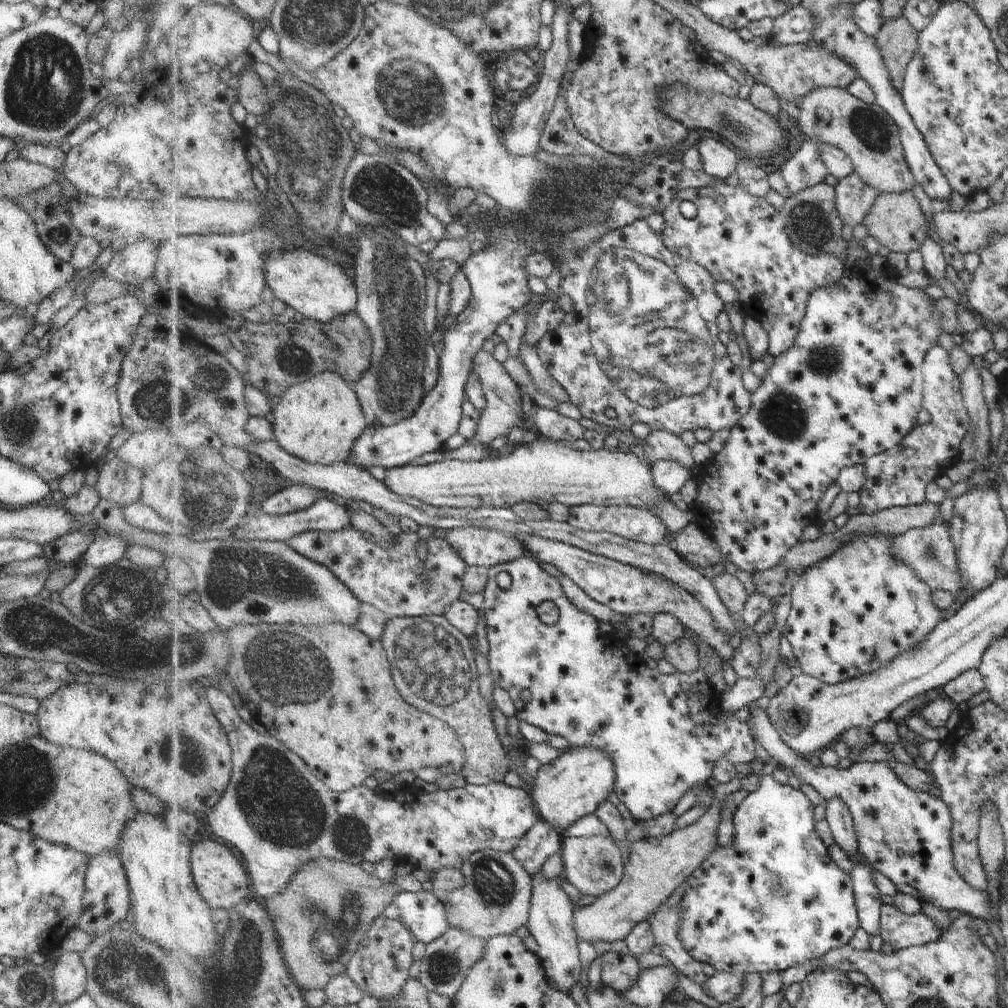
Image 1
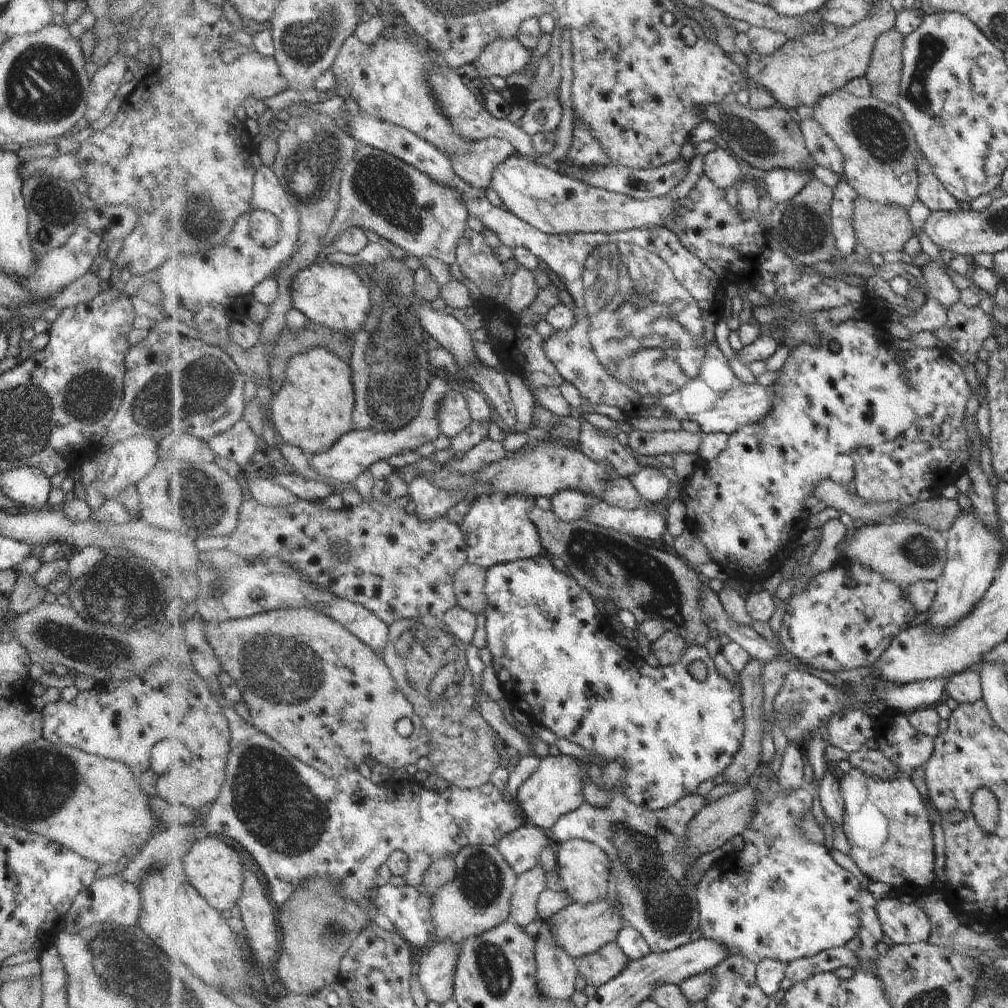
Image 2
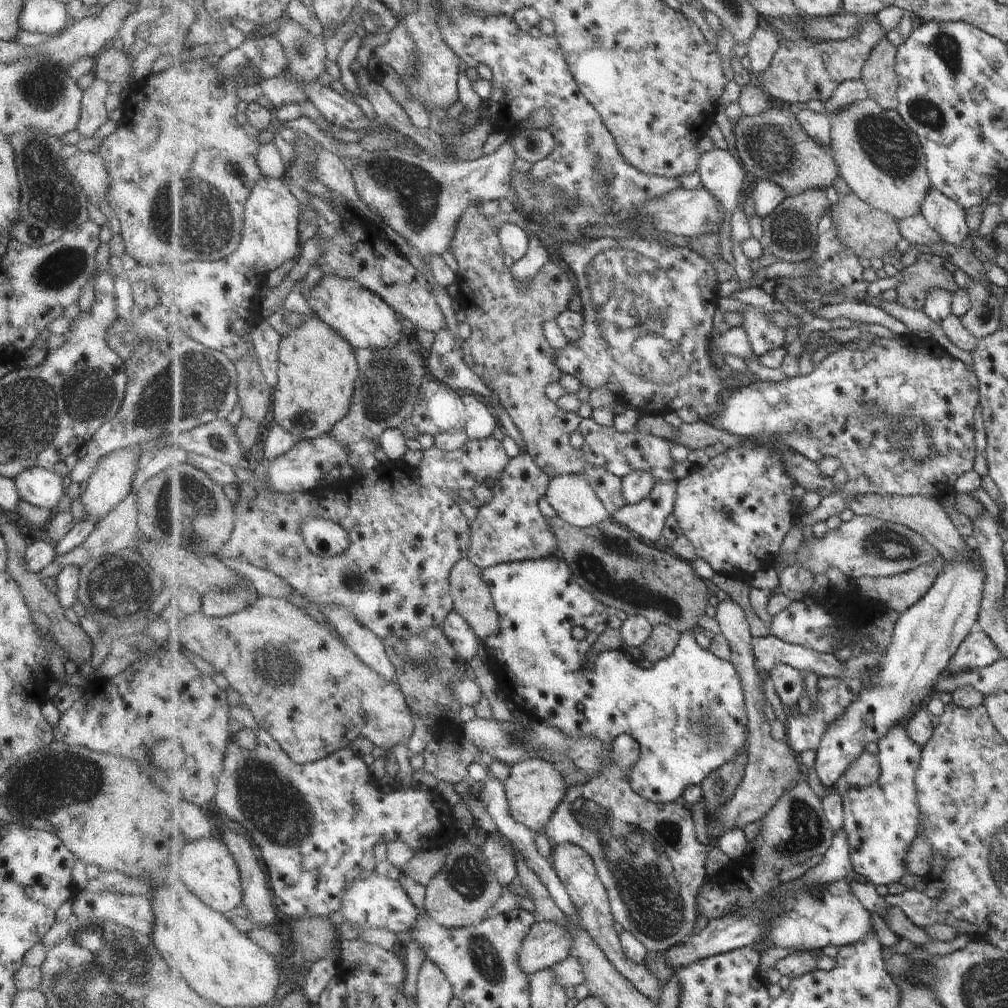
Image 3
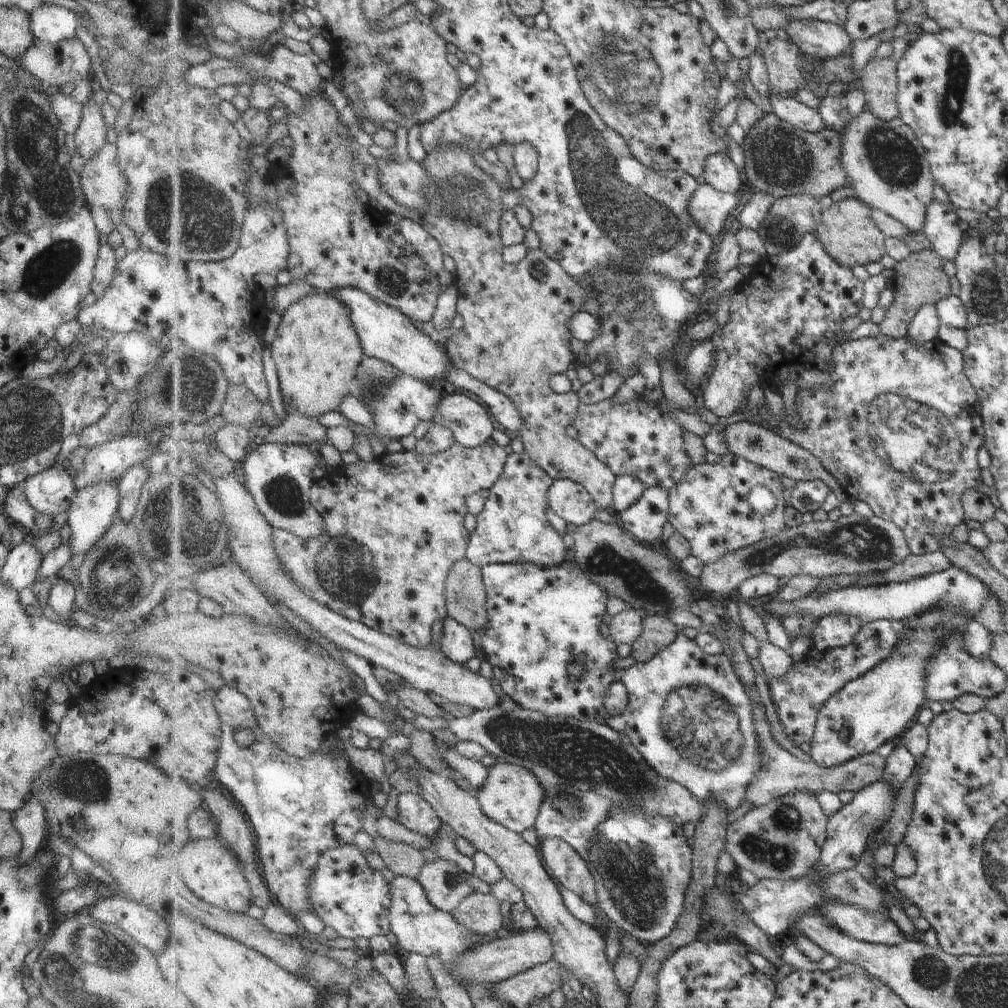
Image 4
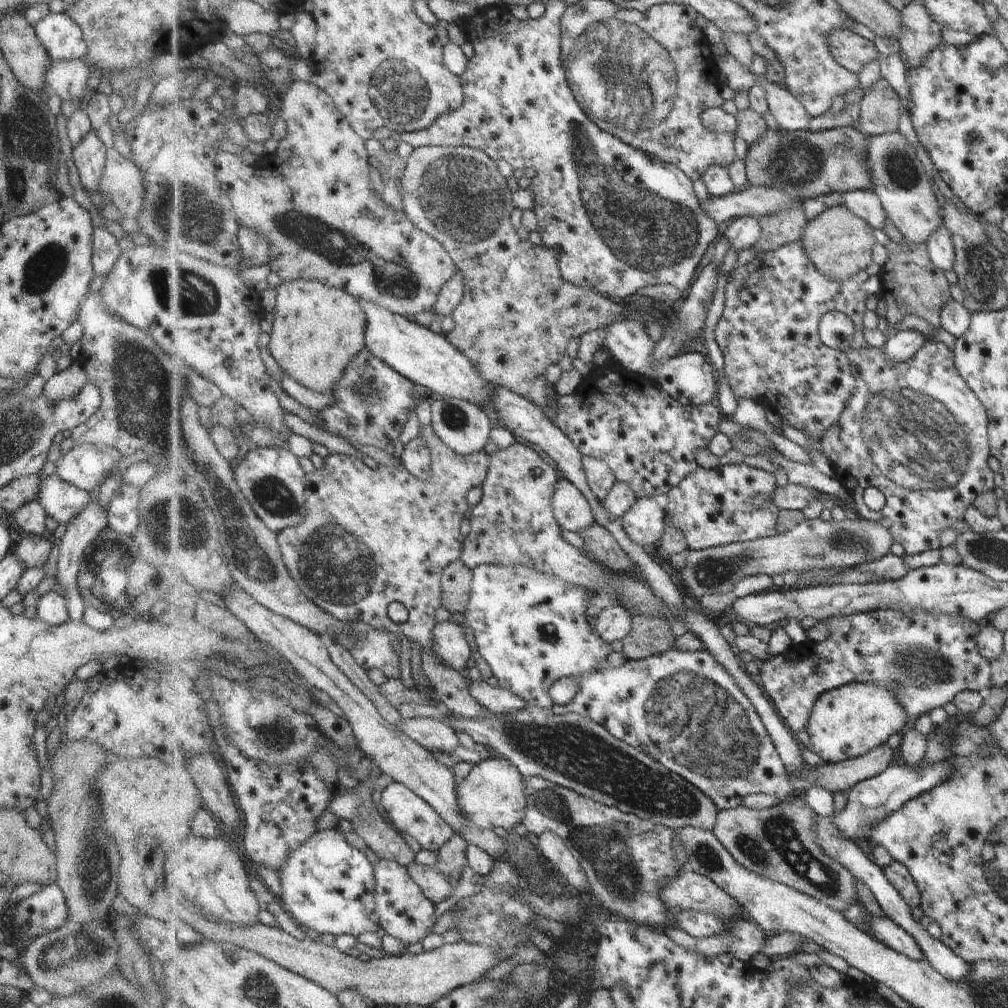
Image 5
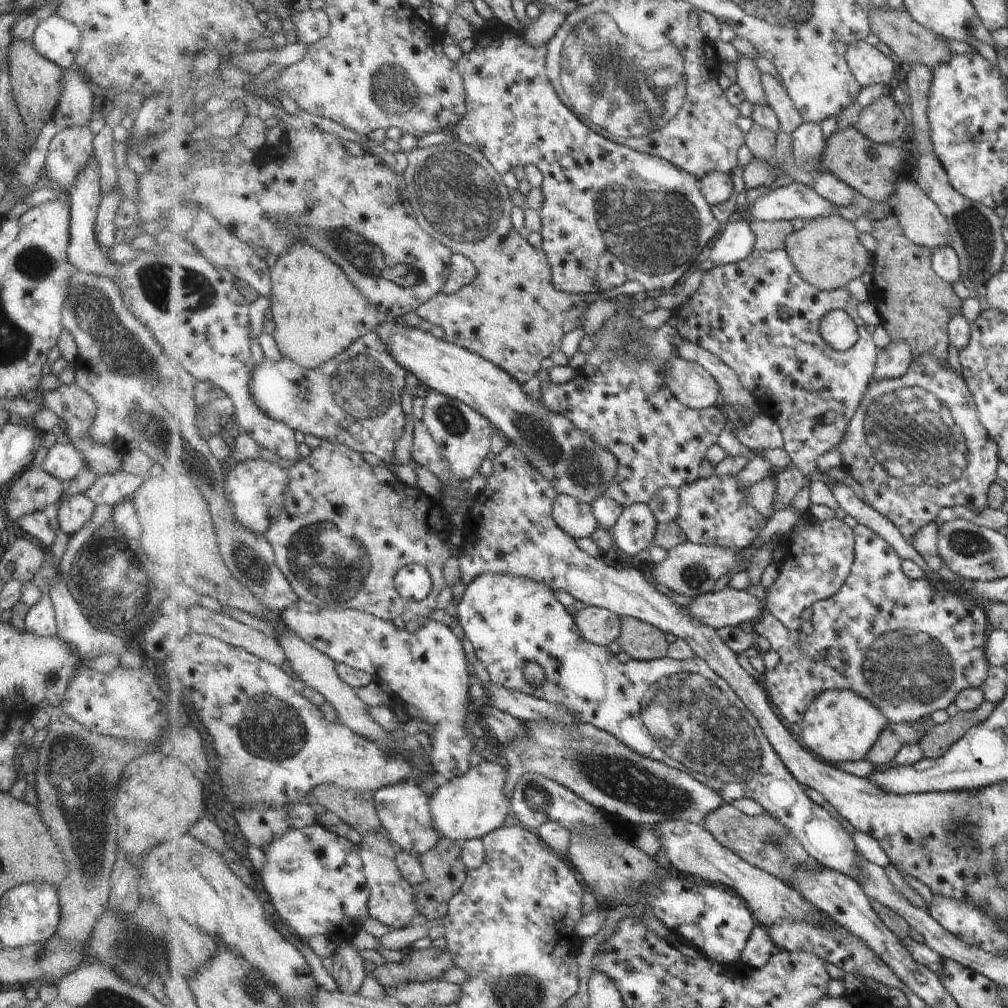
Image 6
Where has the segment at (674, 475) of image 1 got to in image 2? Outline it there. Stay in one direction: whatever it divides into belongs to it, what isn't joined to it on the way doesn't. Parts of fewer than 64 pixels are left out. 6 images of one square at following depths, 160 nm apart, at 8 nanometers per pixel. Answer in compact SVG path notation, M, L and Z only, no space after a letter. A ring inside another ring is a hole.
M646 466L640 473L629 477L635 488L652 503L665 501L669 497L671 482L669 478L655 466Z

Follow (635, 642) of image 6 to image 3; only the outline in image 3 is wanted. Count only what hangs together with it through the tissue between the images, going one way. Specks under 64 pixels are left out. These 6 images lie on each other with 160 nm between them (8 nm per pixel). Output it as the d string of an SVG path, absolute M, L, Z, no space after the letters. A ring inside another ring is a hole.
M654 625L651 638L639 649L641 659L652 663L673 656L680 642L681 633L667 625Z

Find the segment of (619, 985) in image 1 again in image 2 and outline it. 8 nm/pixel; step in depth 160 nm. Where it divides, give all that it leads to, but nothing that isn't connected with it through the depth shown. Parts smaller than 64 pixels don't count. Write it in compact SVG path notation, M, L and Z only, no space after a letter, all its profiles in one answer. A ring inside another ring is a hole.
M615 942L607 944L600 951L578 958L578 974L584 977L587 984L598 988L617 978L630 962L630 958Z

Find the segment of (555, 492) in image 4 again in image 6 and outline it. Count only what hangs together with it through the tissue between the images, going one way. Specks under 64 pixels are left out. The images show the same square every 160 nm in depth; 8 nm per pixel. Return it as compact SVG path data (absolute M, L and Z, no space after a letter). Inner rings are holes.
M560 494L556 499L553 518L556 524L575 540L591 539L599 527L599 522L591 512L591 505L565 494Z

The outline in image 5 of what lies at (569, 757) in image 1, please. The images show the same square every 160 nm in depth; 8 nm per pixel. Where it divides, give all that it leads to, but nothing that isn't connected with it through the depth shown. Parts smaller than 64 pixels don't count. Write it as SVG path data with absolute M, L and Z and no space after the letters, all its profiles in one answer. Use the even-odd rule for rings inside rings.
M490 758L476 764L464 780L459 781L458 795L464 815L479 828L504 828L511 832L513 826L523 822L527 808L526 779L519 769L507 759Z

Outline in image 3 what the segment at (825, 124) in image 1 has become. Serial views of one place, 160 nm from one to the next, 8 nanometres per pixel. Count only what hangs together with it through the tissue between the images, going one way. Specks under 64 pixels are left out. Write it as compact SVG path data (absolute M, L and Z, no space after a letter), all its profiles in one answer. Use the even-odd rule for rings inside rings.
M871 98L858 100L849 106L828 114L832 124L833 158L838 164L840 176L846 181L851 192L875 208L888 212L898 221L922 212L922 204L927 191L932 187L923 145L916 132L905 122L897 109L885 110Z

